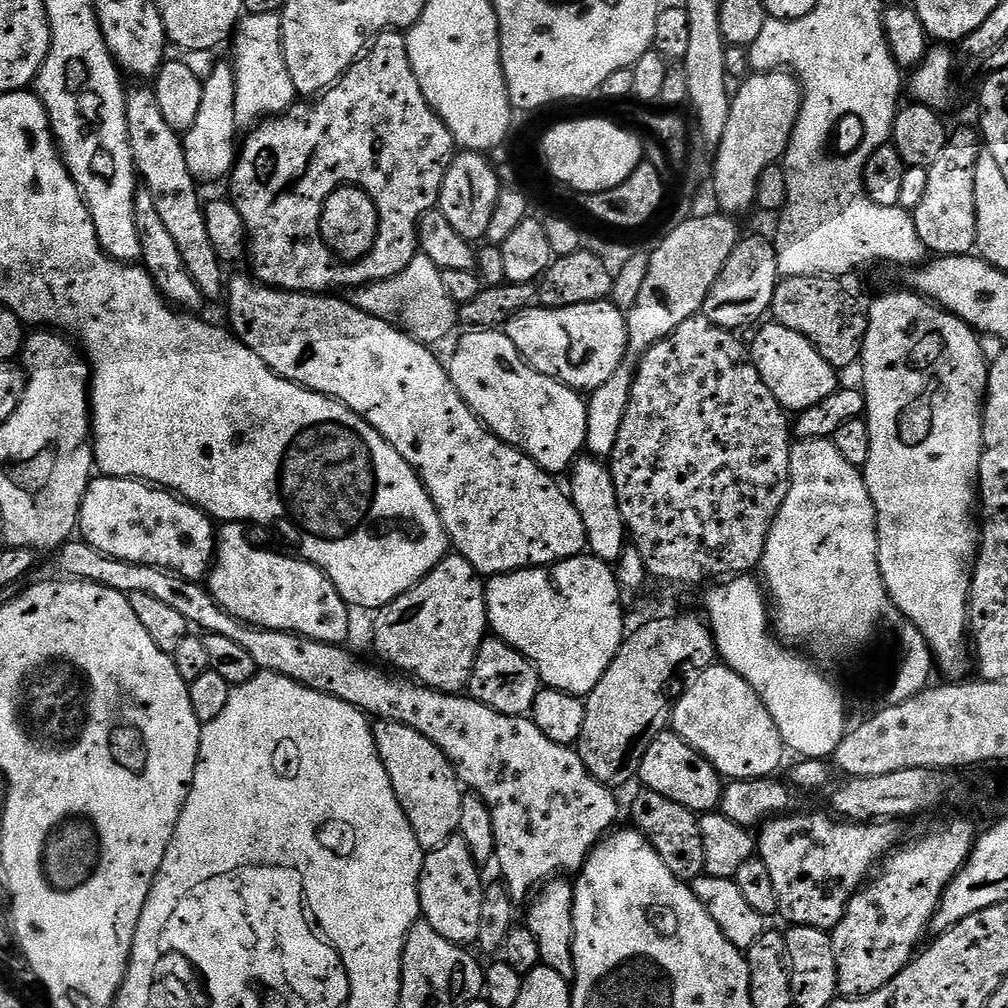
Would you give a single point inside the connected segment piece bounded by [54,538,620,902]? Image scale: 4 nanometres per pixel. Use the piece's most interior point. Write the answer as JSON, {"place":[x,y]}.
{"place":[549,813]}

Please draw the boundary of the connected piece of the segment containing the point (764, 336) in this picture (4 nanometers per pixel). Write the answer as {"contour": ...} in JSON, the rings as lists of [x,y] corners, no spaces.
{"contour":[[[775,322],[761,323],[756,330],[756,337],[753,338],[752,344],[750,340],[752,365],[758,370],[758,374],[762,374],[762,382],[766,382],[766,386],[770,386],[770,394],[774,394],[774,398],[778,398],[780,405],[789,413],[805,412],[810,406],[822,402],[822,398],[830,398],[830,394],[836,392],[837,369],[832,368],[830,362],[826,362],[826,358],[822,358],[822,354],[818,354],[818,350],[814,350],[811,342],[802,338],[802,334],[794,334],[794,330],[786,330],[786,326]]]}

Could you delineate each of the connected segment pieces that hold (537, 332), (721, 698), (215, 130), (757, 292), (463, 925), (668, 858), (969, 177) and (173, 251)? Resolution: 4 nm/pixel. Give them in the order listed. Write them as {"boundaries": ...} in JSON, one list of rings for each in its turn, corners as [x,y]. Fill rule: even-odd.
{"boundaries":[[[[611,299],[565,308],[529,306],[511,316],[502,331],[508,335],[510,342],[514,342],[520,357],[534,370],[538,370],[538,374],[559,380],[567,388],[575,388],[584,394],[602,386],[602,382],[606,382],[606,378],[610,378],[610,374],[620,368],[620,363],[628,352],[628,321],[625,313]]],[[[717,662],[710,665],[706,671],[699,673],[689,683],[688,687],[684,689],[680,699],[676,701],[673,710],[672,718],[670,721],[671,731],[675,732],[677,736],[683,738],[684,741],[689,744],[694,750],[698,750],[698,754],[705,756],[709,762],[720,772],[721,777],[727,778],[729,781],[733,780],[763,780],[776,774],[776,771],[780,768],[780,763],[784,760],[784,752],[786,753],[786,745],[782,734],[778,730],[778,726],[774,722],[774,718],[770,718],[770,710],[766,710],[766,706],[762,702],[760,697],[755,690],[750,686],[750,682],[746,682],[746,678],[742,678],[734,670],[730,670],[728,665],[723,662]]],[[[216,62],[213,69],[210,70],[208,77],[203,79],[202,86],[202,103],[198,110],[197,118],[194,126],[190,126],[188,132],[183,133],[184,153],[186,154],[186,166],[190,166],[190,174],[201,185],[212,184],[215,180],[231,177],[232,168],[236,165],[236,157],[238,155],[238,129],[234,122],[234,70],[231,63]]],[[[747,236],[736,241],[730,258],[726,258],[726,266],[722,266],[722,274],[710,286],[702,309],[706,319],[729,330],[741,330],[747,324],[763,321],[769,315],[774,290],[781,279],[775,243],[760,236]]],[[[458,834],[451,836],[424,857],[420,871],[420,915],[423,923],[434,926],[446,942],[461,946],[472,946],[479,938],[482,904],[486,880],[480,877],[481,865],[477,864],[470,846]]],[[[640,790],[632,800],[632,820],[636,823],[633,824],[635,831],[648,839],[658,858],[670,866],[679,880],[691,882],[705,875],[706,849],[702,847],[702,830],[697,813],[686,806],[678,806],[678,802],[670,802],[670,798],[662,798],[662,794]]],[[[975,127],[972,128],[960,128],[945,139],[942,154],[938,154],[934,166],[927,168],[926,195],[912,212],[918,238],[922,238],[929,253],[937,257],[967,256],[976,246],[974,166],[982,151],[982,136]]],[[[143,186],[137,187],[134,194],[134,226],[138,226],[138,243],[142,246],[142,267],[150,274],[160,295],[185,313],[199,313],[199,308],[205,307],[206,304],[202,290],[198,290],[198,282],[190,278],[190,270],[186,270],[186,262],[182,262],[182,254],[178,254],[174,237],[170,235],[158,214],[158,209],[154,207],[154,198],[150,198],[150,190]]]]}

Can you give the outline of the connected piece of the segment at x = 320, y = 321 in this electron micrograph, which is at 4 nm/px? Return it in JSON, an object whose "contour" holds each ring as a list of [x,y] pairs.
{"contour":[[[248,274],[236,276],[233,280],[231,277],[226,284],[229,320],[227,323],[230,325],[232,335],[239,338],[246,346],[250,346],[250,350],[254,350],[254,354],[258,354],[258,358],[262,358],[262,362],[266,362],[266,366],[270,366],[270,370],[277,372],[283,380],[301,384],[312,392],[330,396],[333,400],[340,401],[354,414],[361,416],[371,428],[378,430],[378,434],[382,434],[382,438],[386,438],[386,442],[390,442],[390,446],[394,446],[394,450],[398,450],[398,454],[402,454],[404,461],[416,471],[416,475],[424,484],[424,488],[430,494],[430,498],[442,518],[442,526],[448,531],[451,547],[462,558],[466,558],[466,562],[474,565],[481,577],[502,576],[506,572],[517,572],[523,568],[546,568],[557,564],[560,560],[569,560],[581,555],[588,546],[586,526],[582,526],[582,518],[578,515],[578,510],[574,506],[571,495],[565,489],[563,492],[556,485],[557,477],[534,463],[525,452],[510,446],[505,440],[497,438],[490,429],[485,428],[484,423],[470,410],[470,406],[466,406],[466,402],[458,394],[458,390],[454,390],[454,386],[448,377],[447,367],[442,363],[442,360],[439,360],[432,353],[435,351],[429,345],[420,344],[413,336],[409,336],[403,328],[396,324],[387,324],[382,318],[374,318],[370,314],[358,310],[347,299],[339,300],[336,296],[339,295],[285,292],[282,288],[270,288],[266,284],[259,283]]]}

